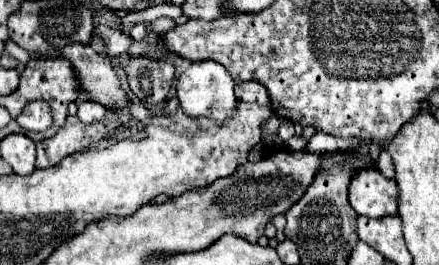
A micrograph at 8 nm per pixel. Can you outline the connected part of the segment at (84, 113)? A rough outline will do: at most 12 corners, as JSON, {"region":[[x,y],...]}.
{"region":[[77,100],[83,122],[103,120],[105,108],[91,100]]}

